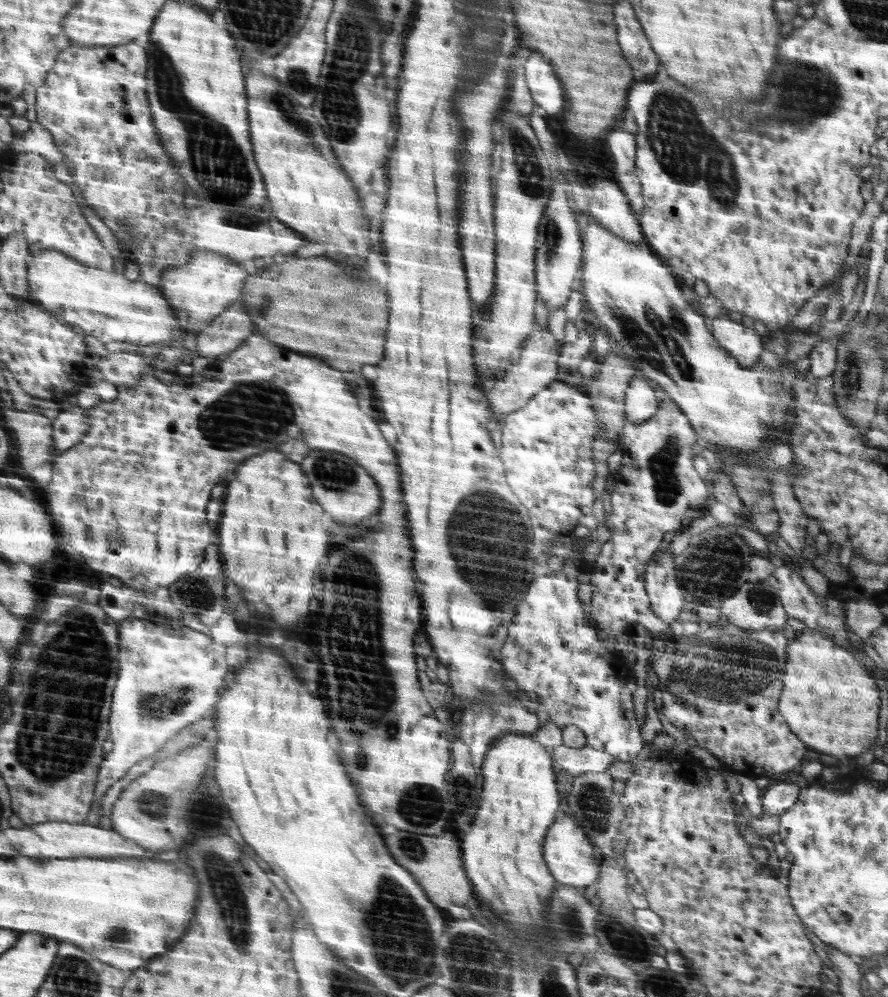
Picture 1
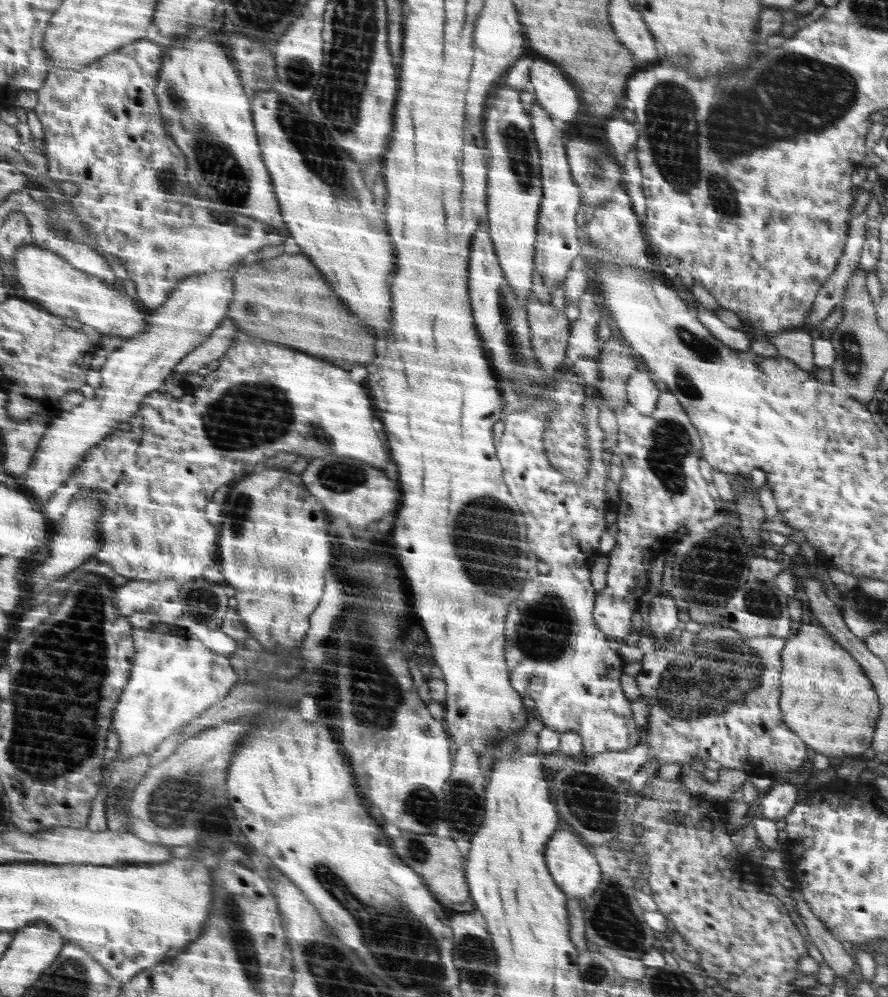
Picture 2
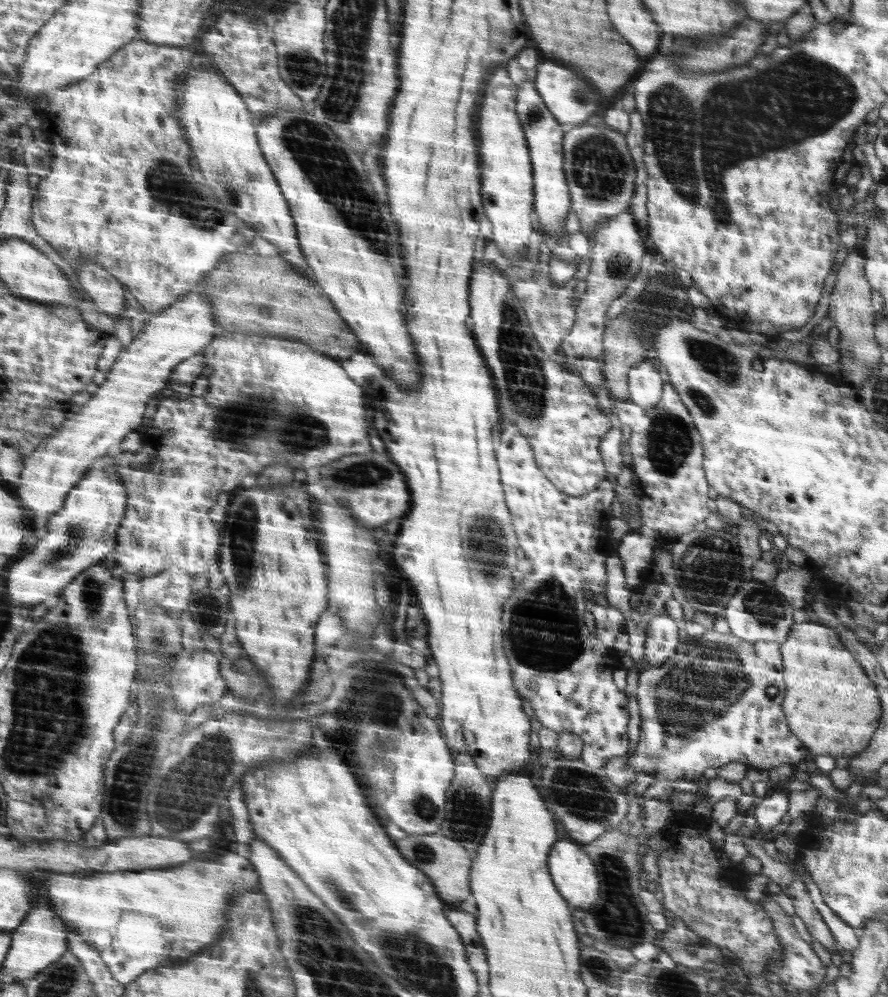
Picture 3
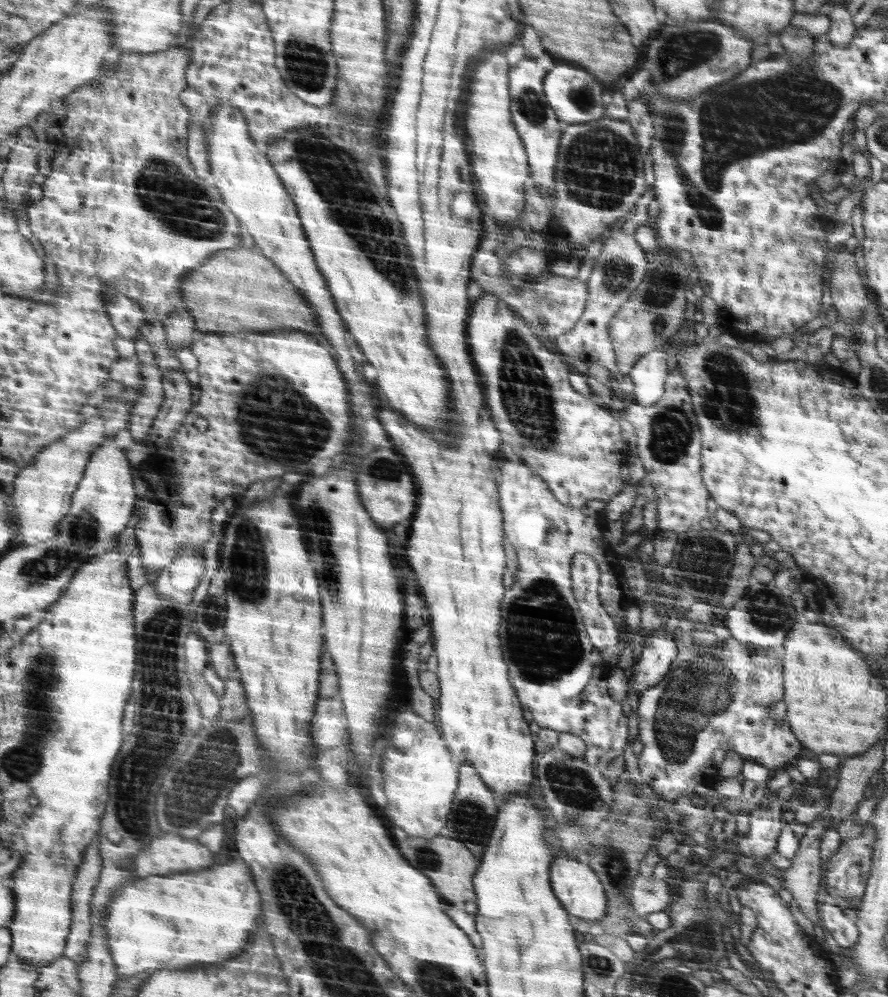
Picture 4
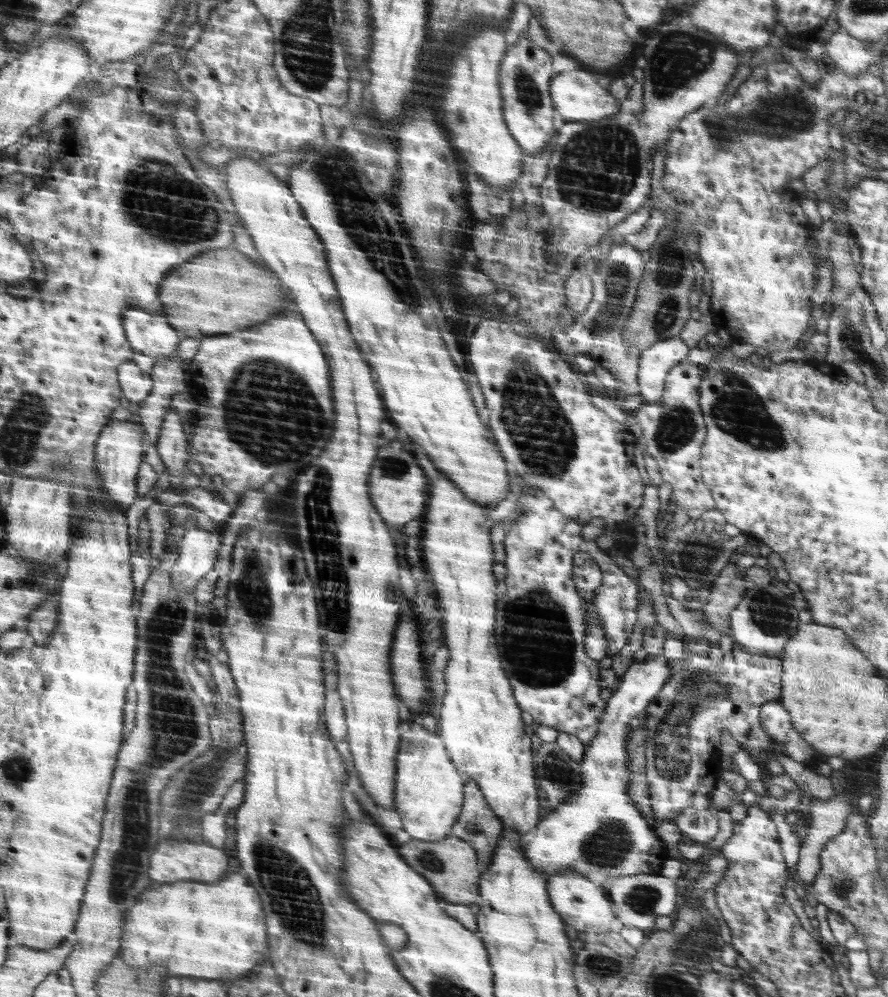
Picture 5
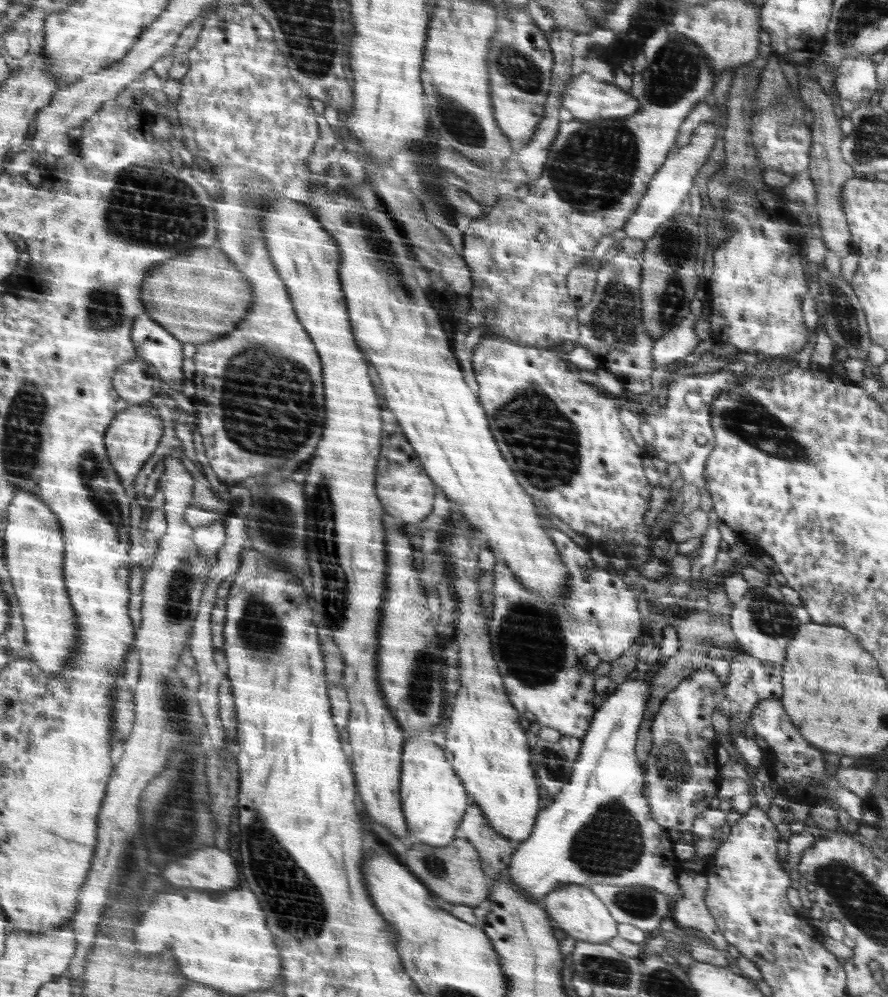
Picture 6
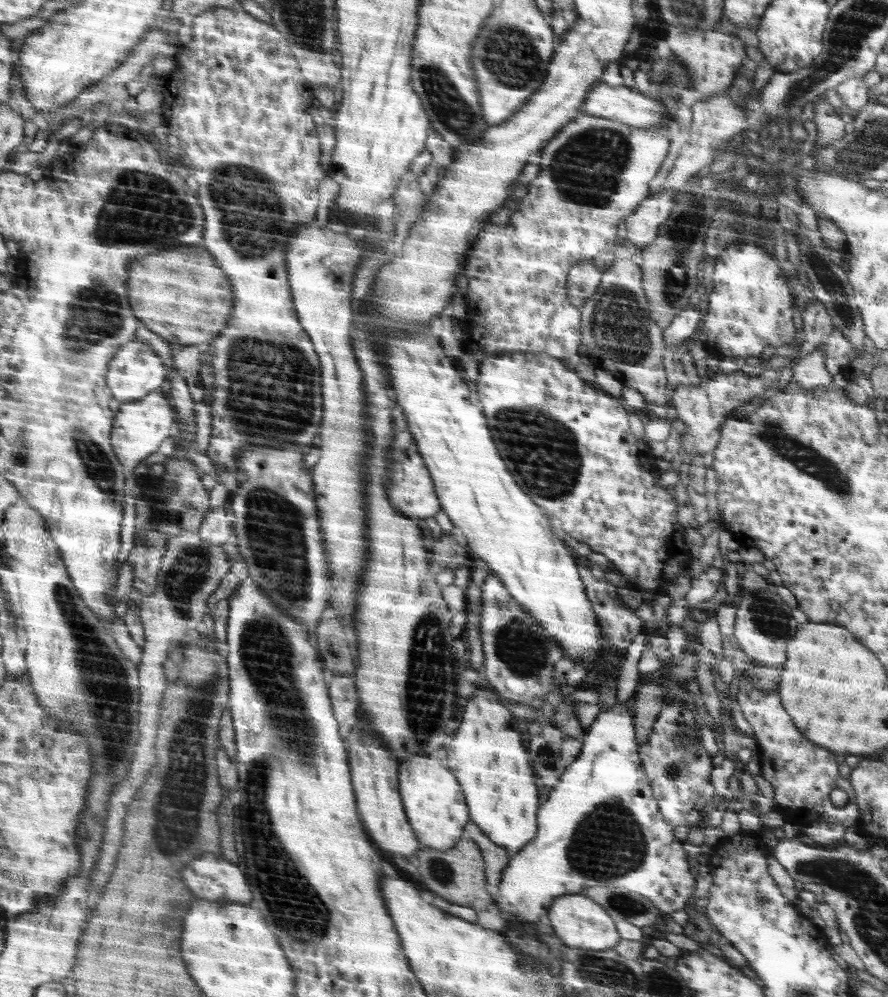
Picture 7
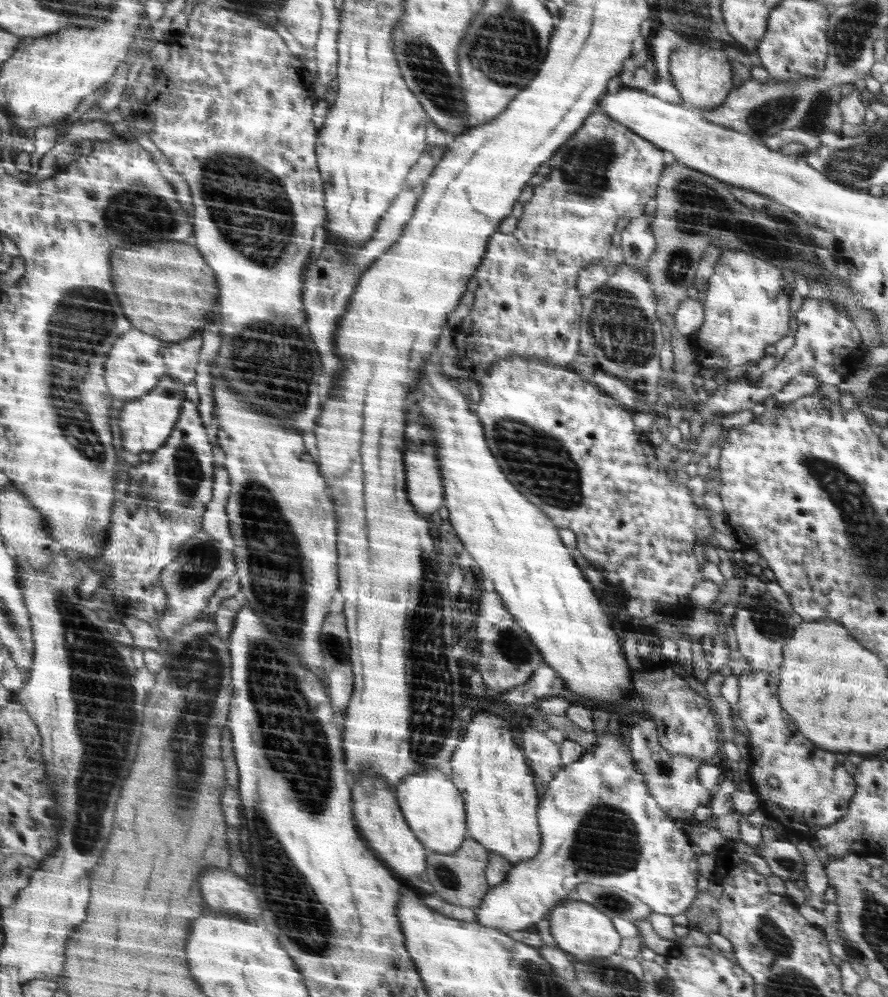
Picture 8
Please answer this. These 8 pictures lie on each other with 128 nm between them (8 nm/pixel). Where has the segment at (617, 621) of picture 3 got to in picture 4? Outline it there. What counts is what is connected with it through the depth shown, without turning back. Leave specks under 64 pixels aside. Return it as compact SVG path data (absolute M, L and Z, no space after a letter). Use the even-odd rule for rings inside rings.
M574 554L570 576L588 640L600 652L616 646L619 629L600 601L600 570L597 562L589 554Z

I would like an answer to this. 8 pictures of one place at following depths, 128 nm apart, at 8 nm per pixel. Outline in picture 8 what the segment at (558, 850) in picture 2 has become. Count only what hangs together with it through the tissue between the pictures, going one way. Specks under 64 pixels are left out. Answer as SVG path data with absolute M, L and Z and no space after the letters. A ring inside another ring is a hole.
M581 900L558 903L548 916L549 932L557 947L579 962L589 962L592 958L608 958L621 948L621 933L613 925L612 919L596 906Z

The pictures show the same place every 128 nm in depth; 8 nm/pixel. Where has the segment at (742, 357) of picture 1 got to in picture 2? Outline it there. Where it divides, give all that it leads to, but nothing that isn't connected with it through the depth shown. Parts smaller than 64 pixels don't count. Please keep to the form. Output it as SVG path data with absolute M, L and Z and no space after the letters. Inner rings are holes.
M702 306L696 308L695 313L698 314L697 317L700 321L710 329L710 332L718 339L721 339L726 346L742 352L750 350L750 343L754 341L752 336L747 336L747 334L740 332L738 329L726 326L723 321L720 322L720 320L716 318L714 311L705 309Z

